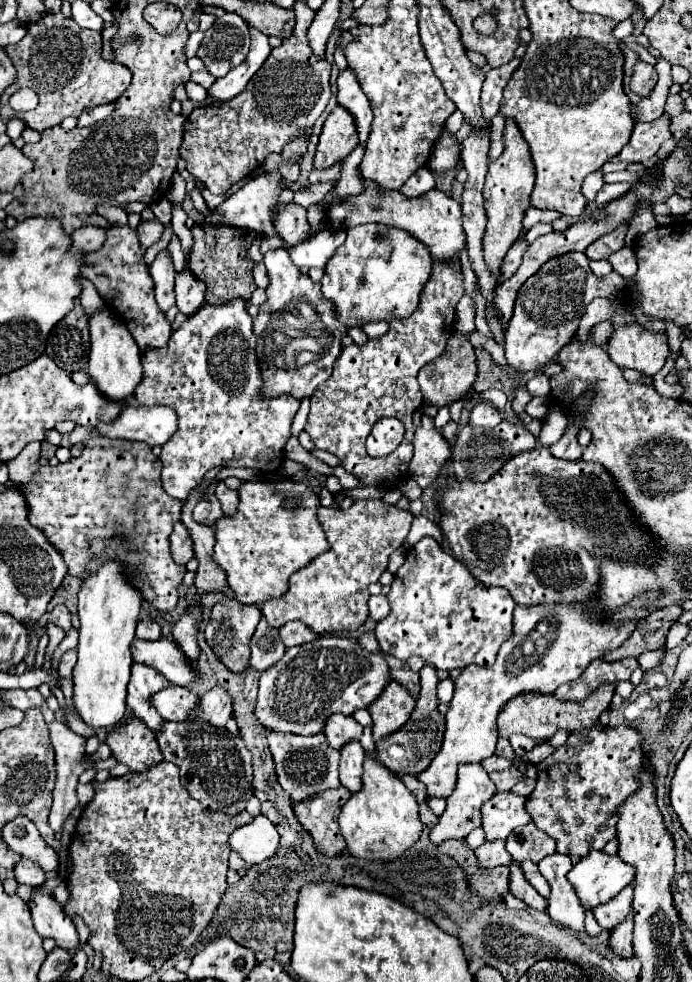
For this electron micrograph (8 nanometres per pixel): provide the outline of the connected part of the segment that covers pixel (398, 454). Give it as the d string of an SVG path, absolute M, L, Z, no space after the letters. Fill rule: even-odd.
M435 261L433 273L421 293L421 303L411 317L389 321L389 331L365 345L343 347L333 373L311 397L311 411L305 431L317 449L325 449L341 461L341 467L355 475L363 487L401 485L409 479L407 465L413 457L413 413L423 405L417 373L423 365L439 357L447 339L455 333L455 305L463 297L463 271L459 261ZM379 417L397 417L405 425L401 445L387 457L373 459L365 453L365 439Z

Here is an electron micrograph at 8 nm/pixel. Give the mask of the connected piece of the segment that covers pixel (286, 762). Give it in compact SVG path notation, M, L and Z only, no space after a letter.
M271 731L267 735L269 749L273 753L277 781L283 787L283 791L293 799L301 801L305 797L311 797L313 793L319 793L321 789L331 789L339 785L339 751L333 749L325 737L319 735L295 735L295 733L277 733Z

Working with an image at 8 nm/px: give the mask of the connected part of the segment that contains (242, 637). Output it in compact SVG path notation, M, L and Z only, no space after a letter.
M229 597L217 601L211 609L205 627L205 639L215 651L215 655L225 663L225 667L229 667L235 673L245 671L249 667L249 643L259 619L261 619L261 609L257 605L243 605L237 599L229 599Z

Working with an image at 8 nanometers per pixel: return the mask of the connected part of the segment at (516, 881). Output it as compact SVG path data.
M513 861L511 865L511 885L509 885L509 889L511 889L511 893L513 893L513 897L517 897L519 901L523 901L527 907L531 907L531 909L537 909L537 911L547 911L547 899L543 899L527 881L525 881L525 877L523 877L523 873L521 873L521 867Z

